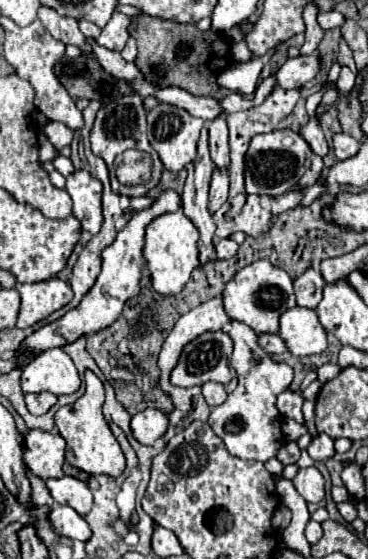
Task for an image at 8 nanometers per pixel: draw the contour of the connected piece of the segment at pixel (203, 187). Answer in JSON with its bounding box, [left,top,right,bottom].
[183,127,215,263]

